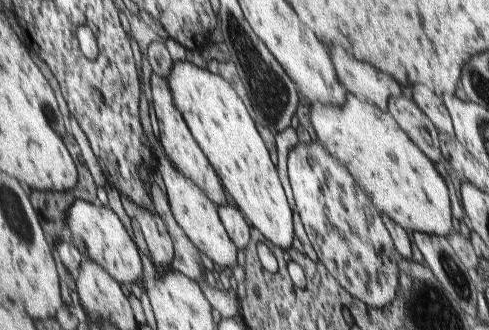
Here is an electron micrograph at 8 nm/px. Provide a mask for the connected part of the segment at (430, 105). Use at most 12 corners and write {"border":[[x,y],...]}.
{"border":[[423,84],[413,86],[413,99],[435,128],[456,138],[445,103]]}

